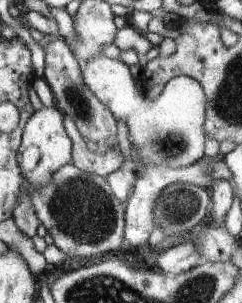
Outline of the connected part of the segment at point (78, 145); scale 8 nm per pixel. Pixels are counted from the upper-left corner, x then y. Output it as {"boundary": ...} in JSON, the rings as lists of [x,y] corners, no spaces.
{"boundary":[[[66,116],[65,127],[73,142],[73,164],[79,169],[88,171],[88,173],[96,173],[107,179],[122,167],[124,158],[118,148],[110,149],[108,153],[96,153],[90,150],[74,119]]]}

